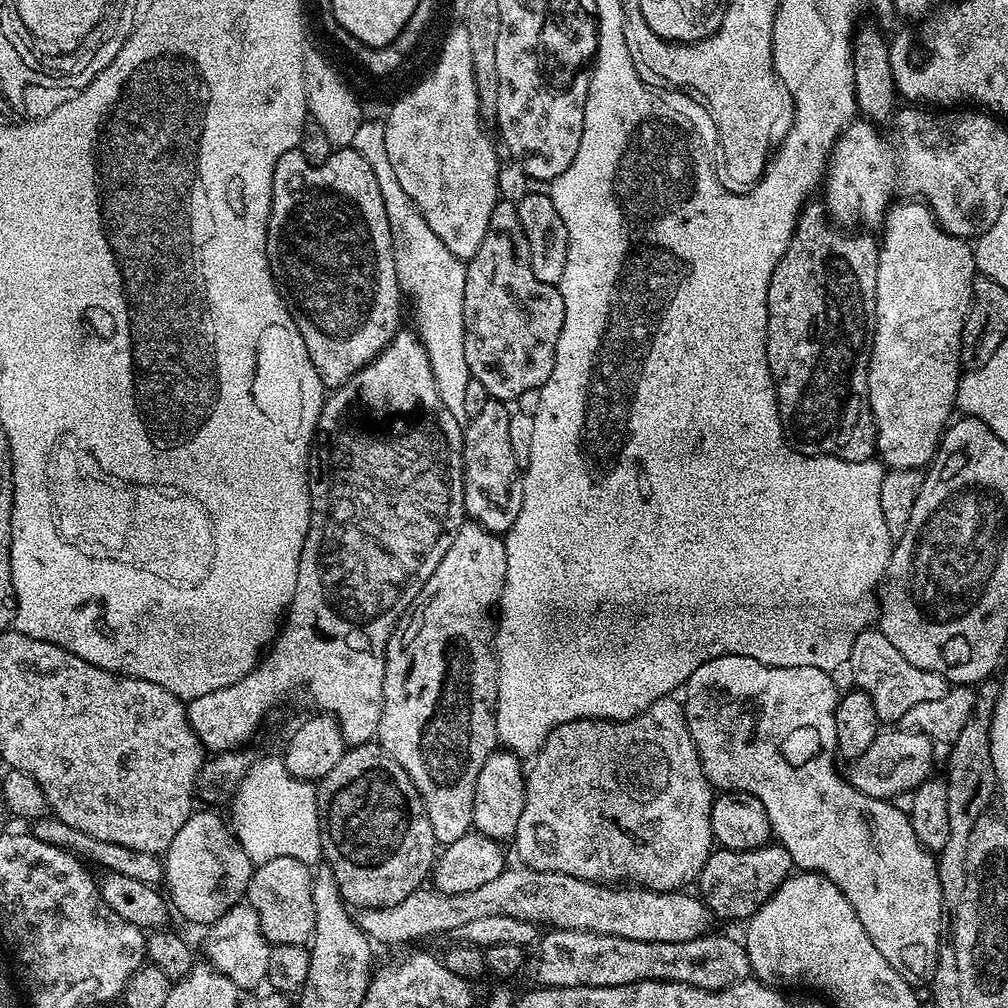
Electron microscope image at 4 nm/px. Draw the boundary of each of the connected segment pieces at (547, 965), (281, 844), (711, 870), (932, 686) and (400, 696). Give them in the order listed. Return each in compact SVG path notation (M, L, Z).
M553 928L545 931L535 945L537 985L550 986L626 986L643 980L669 980L689 984L707 992L734 986L752 976L750 958L739 939L705 934L686 942L640 942L634 938L618 938L614 934L594 934L582 930Z
M285 765L283 768L249 768L240 780L230 807L230 827L253 865L270 862L270 858L298 858L298 862L312 866L321 859L316 784L309 782L302 786L302 780L294 782L294 777L286 774Z
M769 842L754 850L730 850L729 848L717 847L706 858L706 866L702 866L698 881L698 895L704 901L708 911L713 917L724 920L747 921L758 909L763 906L768 899L782 886L782 882L793 875L794 865L790 854L786 851L783 844L779 842Z
M869 626L858 634L847 667L852 668L852 680L856 683L853 685L859 691L870 694L870 702L874 702L878 718L888 726L903 721L906 710L911 710L921 702L934 702L943 698L950 687L948 679L942 674L934 674L934 670L922 670L922 666L906 662L890 638L886 638L886 634L882 634L876 626Z
M465 522L458 534L454 534L454 542L450 542L450 550L446 550L446 558L438 562L438 570L426 578L426 586L414 598L408 611L401 616L392 632L390 642L386 646L384 659L384 701L382 702L382 718L376 731L376 740L406 774L410 774L410 782L418 790L422 802L426 806L426 814L430 818L430 826L434 826L434 838L437 845L443 846L450 842L458 842L472 828L472 815L474 814L474 782L478 782L478 770L482 770L482 762L492 752L497 751L498 737L496 734L496 653L494 644L494 609L500 603L500 595L506 582L506 550L503 539L497 533L486 530L480 524Z

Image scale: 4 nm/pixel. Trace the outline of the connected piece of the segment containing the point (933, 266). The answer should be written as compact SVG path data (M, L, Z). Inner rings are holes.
M908 198L903 202L893 203L882 225L884 237L878 240L880 253L878 254L878 282L876 283L876 325L872 331L872 353L868 363L868 401L876 427L876 450L879 459L889 469L914 468L927 469L936 457L936 449L940 447L940 438L944 435L949 423L948 415L956 408L956 391L960 385L962 365L960 362L960 343L962 342L962 326L966 322L966 314L972 302L972 284L977 278L976 258L974 248L967 239L950 234L940 227L936 215L928 205L916 198Z

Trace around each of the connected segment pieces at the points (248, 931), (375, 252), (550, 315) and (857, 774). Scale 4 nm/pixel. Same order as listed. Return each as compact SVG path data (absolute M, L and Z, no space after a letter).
M246 902L236 904L222 918L218 918L207 929L208 937L204 940L204 956L211 967L226 974L230 982L241 990L256 990L268 979L270 970L270 950L272 945L262 934L262 926L258 922L258 914L254 914L254 906Z
M350 146L336 148L330 158L321 164L311 164L297 150L277 156L274 166L274 182L272 183L272 209L268 219L268 264L272 268L272 277L284 305L294 318L298 330L302 334L302 342L306 342L306 354L310 354L310 362L314 362L314 370L318 370L318 378L324 383L325 389L338 388L346 383L358 370L374 360L383 348L401 331L400 300L402 293L398 274L396 273L396 253L392 246L392 231L386 218L386 202L382 202L382 190L378 190L378 182L374 178L374 170L366 163L366 158L358 154Z
M497 199L494 214L490 214L490 226L486 230L486 238L482 238L482 246L478 246L472 259L467 261L466 298L462 298L462 310L464 311L464 337L466 338L466 366L470 366L472 378L482 382L482 386L486 386L491 399L513 402L512 400L526 395L527 392L535 393L544 385L546 378L550 378L550 370L554 370L554 354L558 346L558 334L562 332L564 307L562 306L562 294L557 285L538 282L538 278L534 278L534 270L530 270L530 246L526 246L526 234L522 234L522 222L518 222L516 200L504 199Z
M884 728L875 736L866 752L847 765L846 779L862 794L889 800L899 793L910 792L931 777L934 744L928 736L912 729Z

